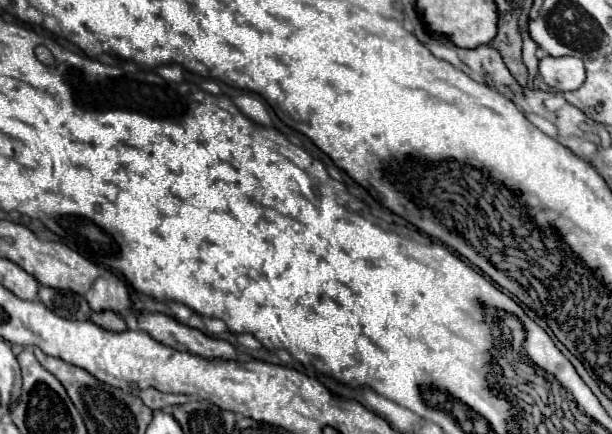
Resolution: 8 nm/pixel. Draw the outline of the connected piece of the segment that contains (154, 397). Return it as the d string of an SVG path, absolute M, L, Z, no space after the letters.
M146 388L146 390L140 390L140 392L134 392L136 396L140 396L144 400L144 404L152 410L158 410L158 408L164 408L164 410L170 410L172 406L178 406L178 404L184 404L188 400L188 396L184 394L166 394L166 392L160 392L156 388Z

